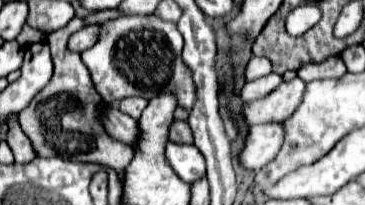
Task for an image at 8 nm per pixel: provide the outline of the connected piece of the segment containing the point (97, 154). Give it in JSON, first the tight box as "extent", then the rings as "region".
{"extent":[20,17,134,183],"region":[[[74,17],[66,27],[52,33],[52,55],[54,55],[54,77],[48,87],[34,97],[34,101],[20,113],[20,127],[34,145],[38,157],[64,157],[72,161],[102,163],[118,173],[120,183],[124,181],[124,169],[134,157],[134,149],[110,137],[104,129],[104,101],[94,89],[90,73],[80,59],[80,53],[68,49],[72,33],[82,29],[80,17]]]}

